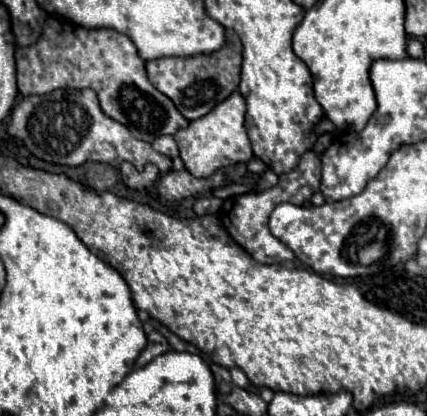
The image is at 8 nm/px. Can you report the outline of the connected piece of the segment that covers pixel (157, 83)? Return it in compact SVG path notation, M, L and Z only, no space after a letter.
M226 29L226 41L230 41L230 57L228 49L220 49L210 55L192 55L192 57L160 57L156 61L146 63L150 83L170 97L176 109L188 119L198 119L214 109L220 101L224 101L232 91L236 91L240 83L240 65L242 65L242 45L238 35L232 29Z

